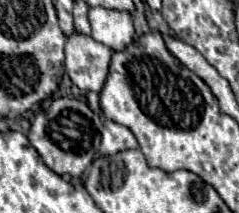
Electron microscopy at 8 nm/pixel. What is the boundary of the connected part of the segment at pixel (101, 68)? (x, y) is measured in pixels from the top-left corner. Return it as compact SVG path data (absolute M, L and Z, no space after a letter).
M74 31L66 37L64 55L64 69L72 83L82 91L100 91L104 85L104 75L108 75L112 49L96 43L90 35Z

